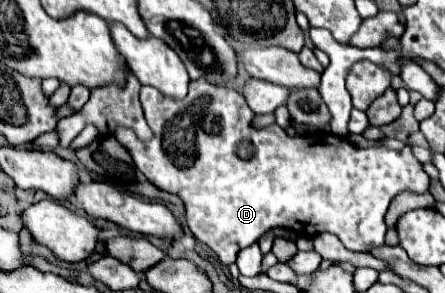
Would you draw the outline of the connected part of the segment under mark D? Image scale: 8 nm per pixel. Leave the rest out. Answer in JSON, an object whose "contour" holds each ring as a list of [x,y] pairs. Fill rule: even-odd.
{"contour":[[[197,79],[197,81],[191,81],[189,83],[189,93],[183,101],[173,101],[173,99],[167,99],[163,97],[155,87],[141,87],[141,105],[143,105],[143,111],[145,111],[145,119],[153,131],[153,139],[145,145],[141,141],[137,141],[135,133],[129,131],[129,129],[117,129],[115,135],[117,135],[117,141],[121,145],[127,147],[127,151],[131,153],[135,165],[139,167],[139,171],[153,183],[157,185],[159,189],[167,191],[167,193],[175,193],[183,199],[185,203],[185,215],[187,215],[187,225],[191,229],[191,233],[201,241],[205,243],[209,249],[213,249],[217,255],[219,255],[219,261],[223,265],[229,265],[235,261],[237,253],[243,249],[243,247],[249,247],[251,243],[255,243],[267,229],[271,227],[289,227],[293,229],[295,233],[299,235],[305,235],[305,237],[311,237],[311,235],[319,235],[319,233],[333,233],[341,239],[341,243],[351,249],[351,251],[367,251],[369,245],[385,245],[385,211],[391,203],[391,199],[401,193],[401,191],[411,191],[411,193],[425,193],[429,189],[429,175],[425,173],[423,165],[417,161],[417,157],[413,155],[413,149],[411,145],[405,145],[401,151],[391,151],[391,149],[379,149],[379,147],[367,147],[367,149],[361,149],[357,145],[351,145],[347,139],[343,137],[337,137],[333,133],[325,133],[325,131],[315,131],[315,133],[309,133],[309,135],[299,135],[299,137],[289,137],[279,125],[269,125],[269,127],[263,127],[263,129],[253,129],[249,127],[249,121],[253,117],[251,109],[247,107],[245,103],[245,97],[241,93],[237,93],[235,89],[227,89],[225,85],[213,85],[205,79]]]}

